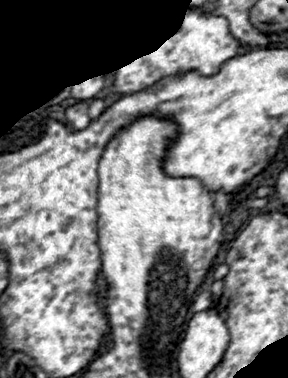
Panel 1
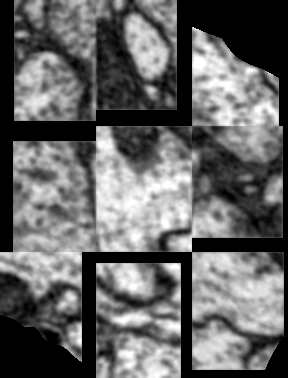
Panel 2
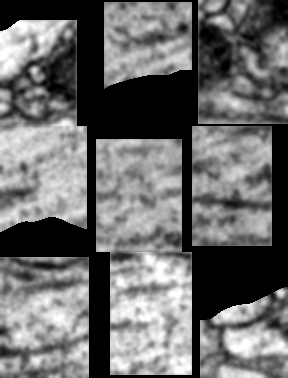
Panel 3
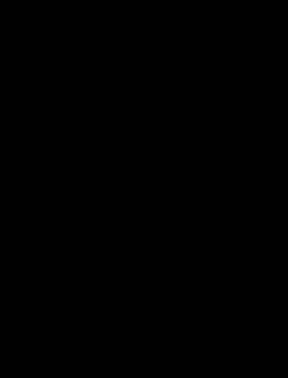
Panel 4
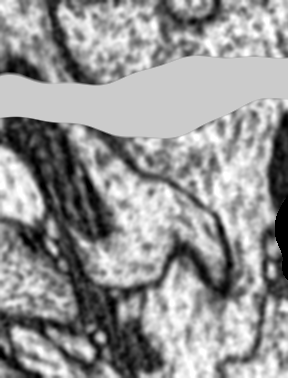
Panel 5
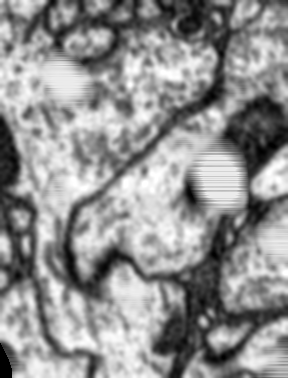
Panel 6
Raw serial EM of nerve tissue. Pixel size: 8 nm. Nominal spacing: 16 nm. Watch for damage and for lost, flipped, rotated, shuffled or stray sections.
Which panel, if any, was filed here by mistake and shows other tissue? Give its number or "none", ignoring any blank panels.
3

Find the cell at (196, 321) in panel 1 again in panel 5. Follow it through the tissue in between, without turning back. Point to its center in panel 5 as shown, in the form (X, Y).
(8, 181)

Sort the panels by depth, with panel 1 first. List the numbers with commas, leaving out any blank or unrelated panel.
1, 2, 6, 5

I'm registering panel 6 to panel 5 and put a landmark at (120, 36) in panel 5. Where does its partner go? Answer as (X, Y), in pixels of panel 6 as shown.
(161, 67)

